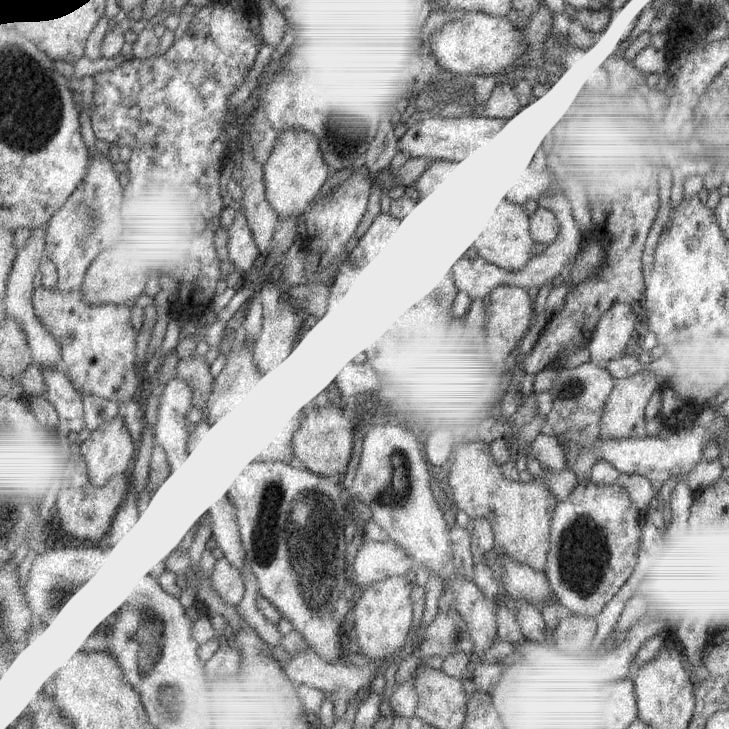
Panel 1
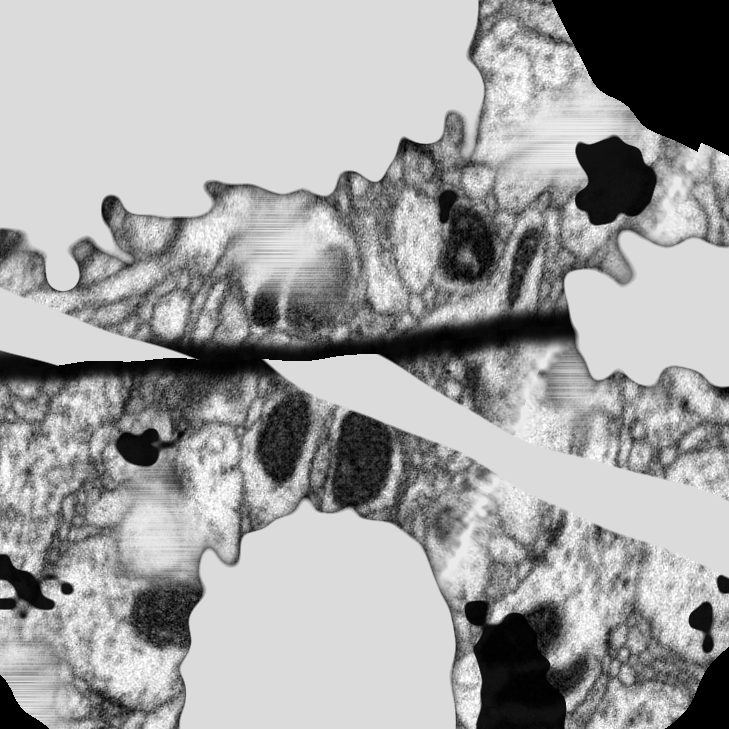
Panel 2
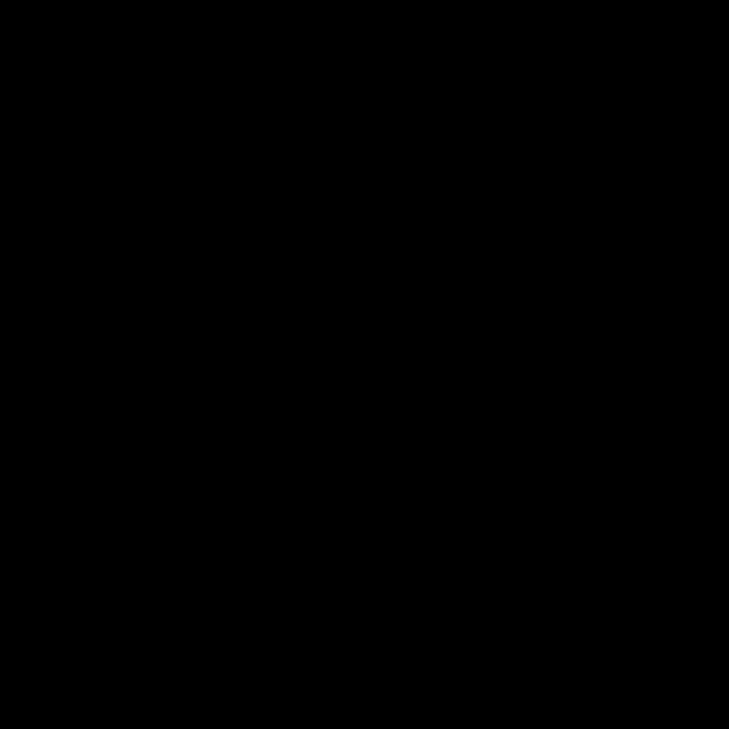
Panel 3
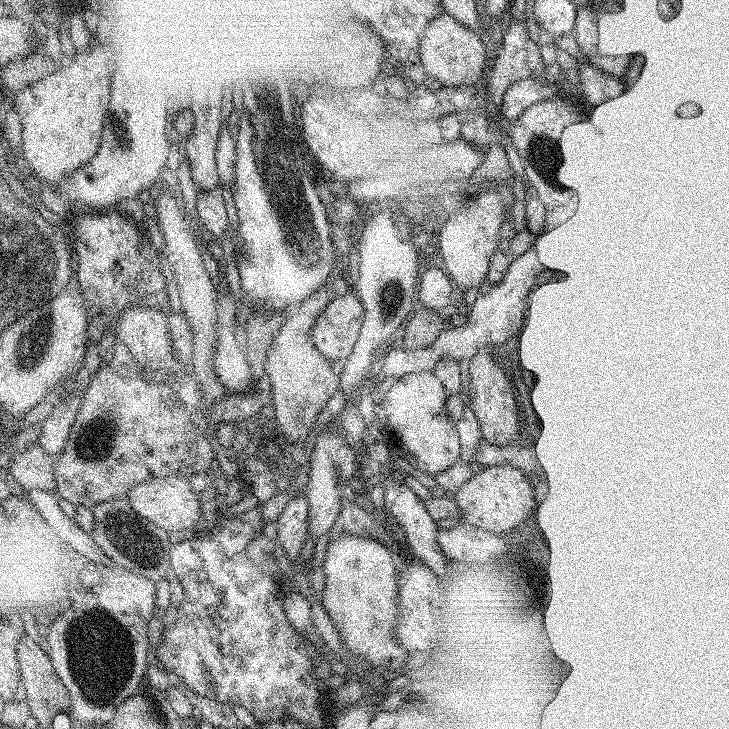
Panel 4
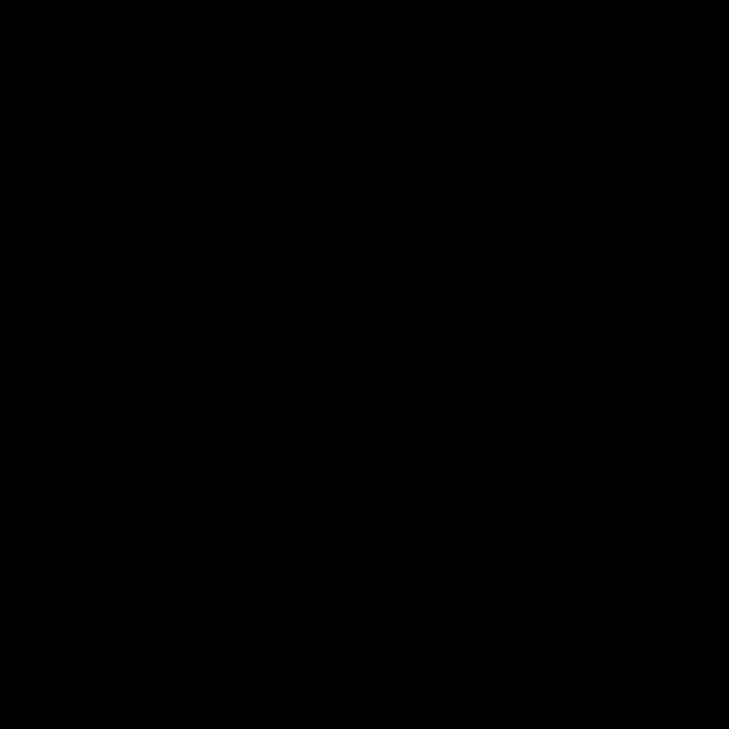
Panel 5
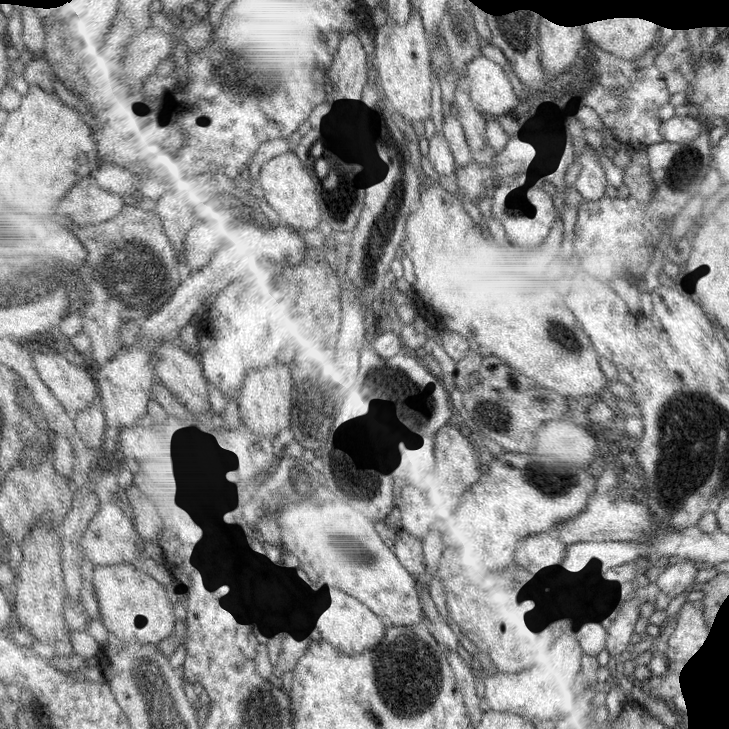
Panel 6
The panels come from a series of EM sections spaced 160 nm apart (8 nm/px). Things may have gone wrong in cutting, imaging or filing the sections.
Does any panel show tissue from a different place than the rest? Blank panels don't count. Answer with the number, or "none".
none

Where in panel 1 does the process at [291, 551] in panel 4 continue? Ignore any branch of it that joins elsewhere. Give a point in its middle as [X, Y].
[244, 250]

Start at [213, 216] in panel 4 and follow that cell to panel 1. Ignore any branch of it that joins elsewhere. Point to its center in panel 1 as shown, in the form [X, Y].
[229, 582]

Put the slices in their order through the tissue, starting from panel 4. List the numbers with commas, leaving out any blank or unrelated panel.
4, 1, 2, 6

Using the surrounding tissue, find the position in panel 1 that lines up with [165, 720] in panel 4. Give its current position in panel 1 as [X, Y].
[87, 33]

